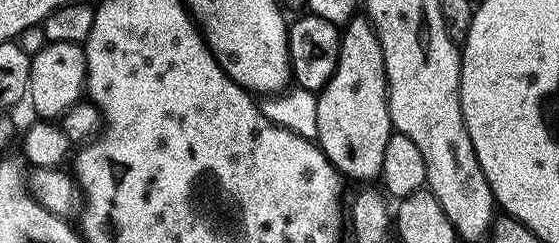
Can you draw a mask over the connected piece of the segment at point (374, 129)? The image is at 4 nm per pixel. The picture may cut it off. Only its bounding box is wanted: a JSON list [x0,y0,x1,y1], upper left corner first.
[316,17,395,185]

